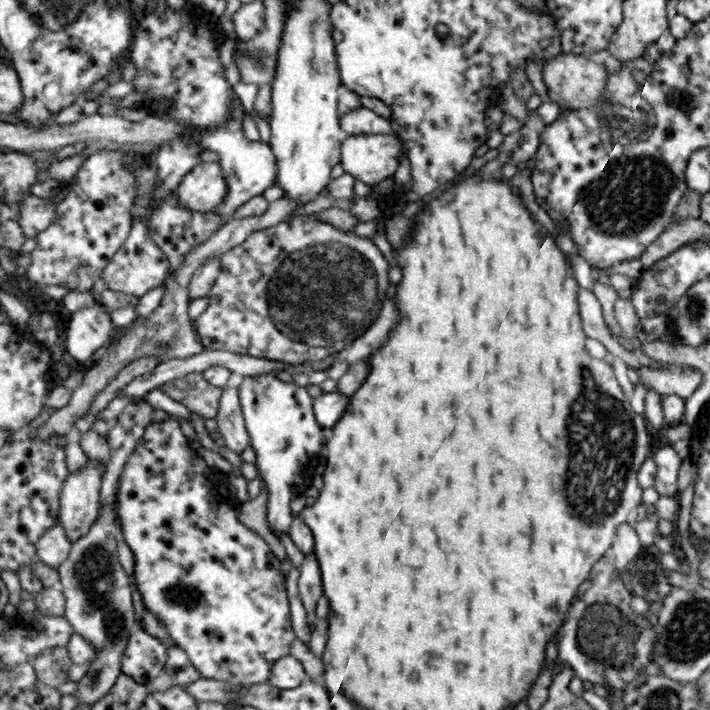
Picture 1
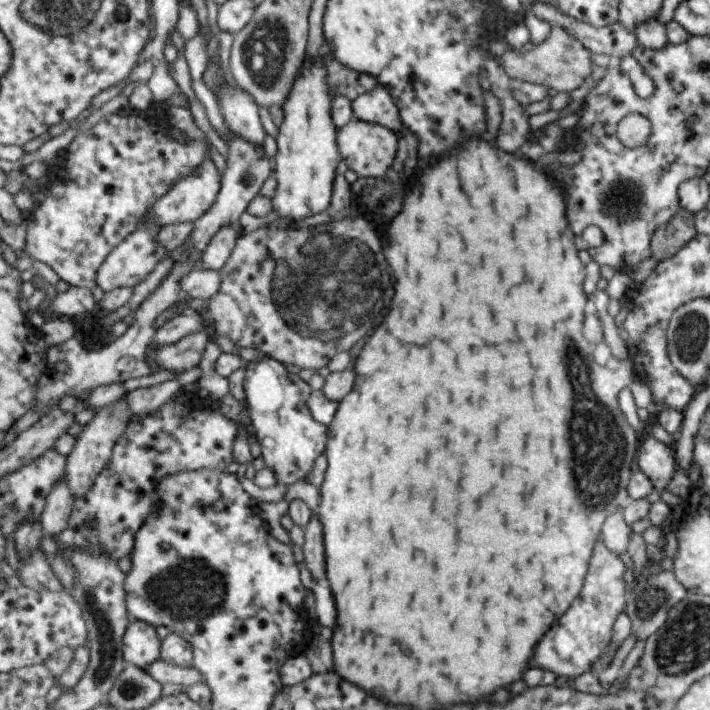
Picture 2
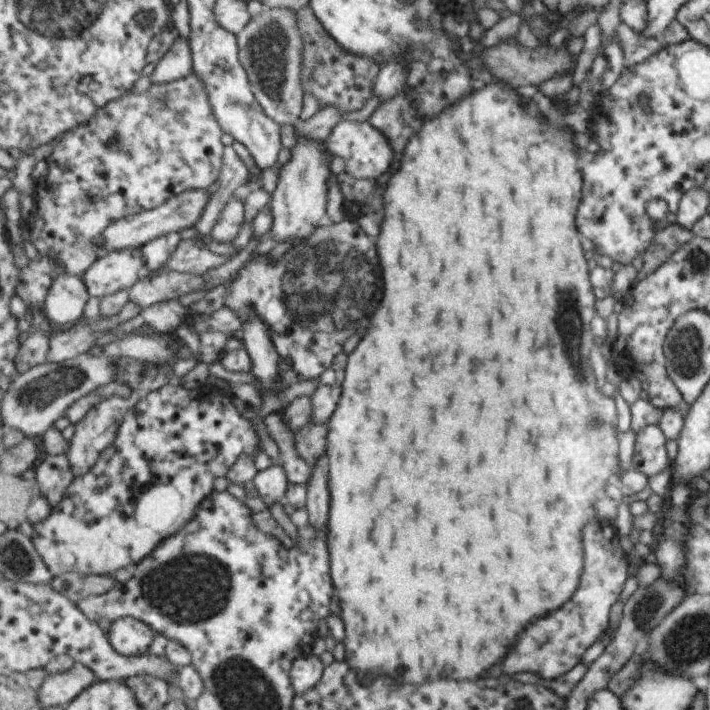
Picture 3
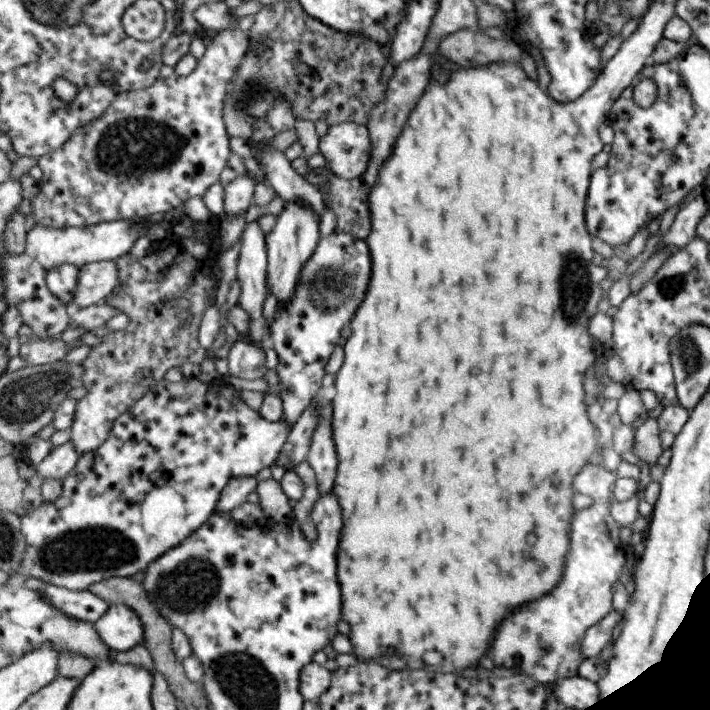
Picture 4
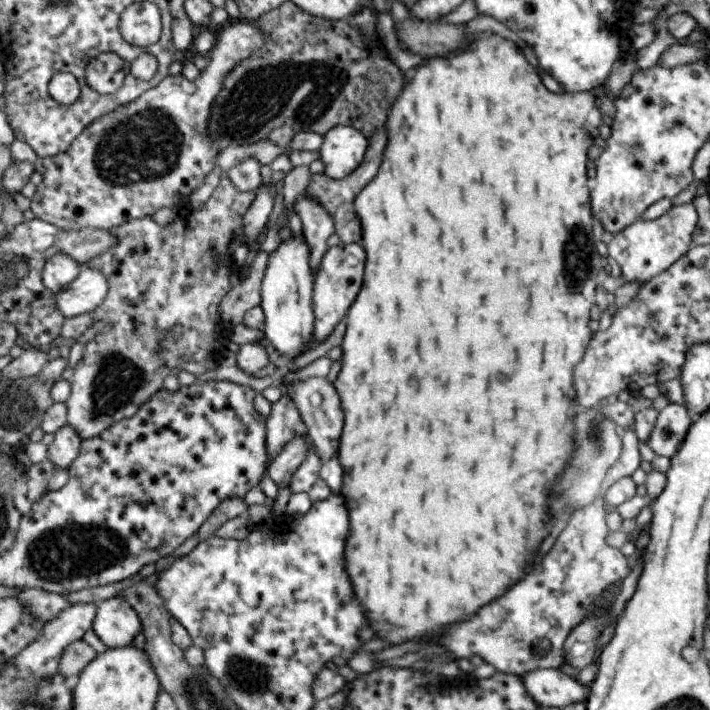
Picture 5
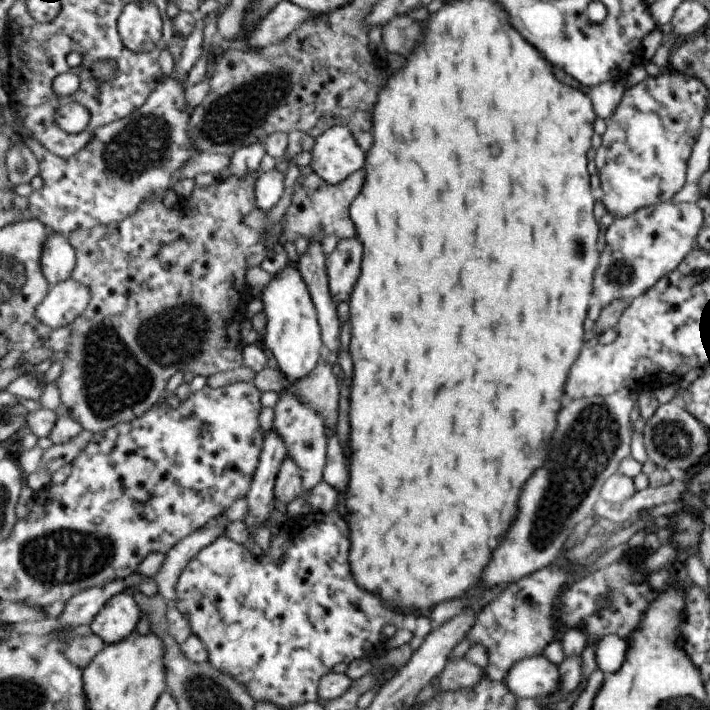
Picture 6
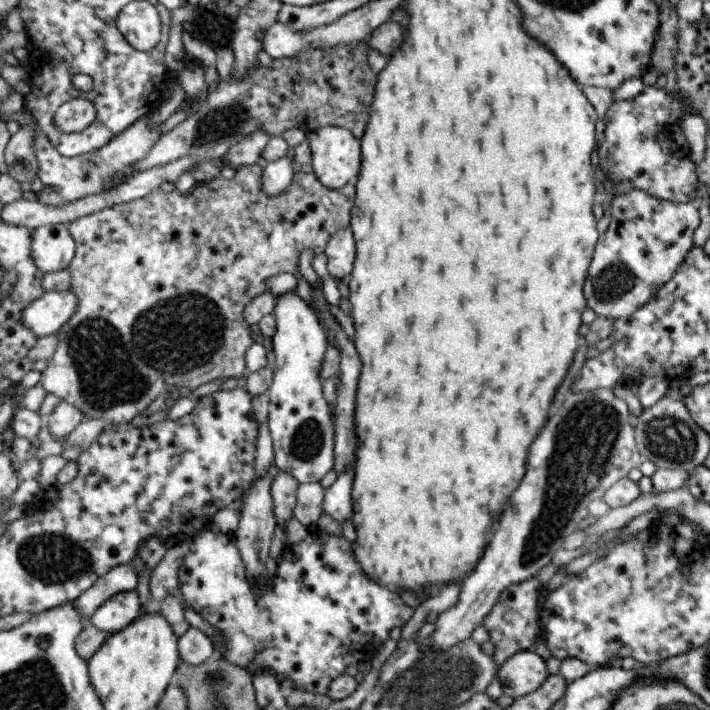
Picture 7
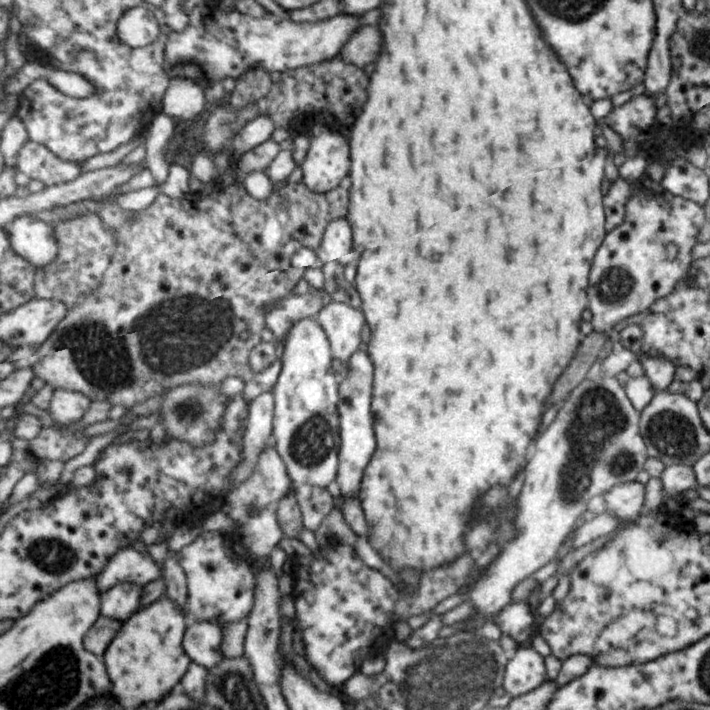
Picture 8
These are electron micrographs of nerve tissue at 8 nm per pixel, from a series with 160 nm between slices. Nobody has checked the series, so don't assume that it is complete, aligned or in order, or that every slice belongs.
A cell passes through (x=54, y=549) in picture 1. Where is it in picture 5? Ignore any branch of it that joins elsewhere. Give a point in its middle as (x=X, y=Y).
(x=65, y=451)

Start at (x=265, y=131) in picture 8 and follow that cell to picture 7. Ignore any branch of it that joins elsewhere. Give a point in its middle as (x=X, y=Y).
(x=249, y=152)

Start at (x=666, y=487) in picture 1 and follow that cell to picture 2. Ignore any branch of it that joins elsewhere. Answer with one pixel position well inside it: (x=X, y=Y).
(x=657, y=461)

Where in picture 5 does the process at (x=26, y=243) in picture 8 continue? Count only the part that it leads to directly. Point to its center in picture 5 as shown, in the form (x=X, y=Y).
(x=62, y=270)

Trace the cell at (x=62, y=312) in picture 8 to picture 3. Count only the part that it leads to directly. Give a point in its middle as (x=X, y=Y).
(x=116, y=271)

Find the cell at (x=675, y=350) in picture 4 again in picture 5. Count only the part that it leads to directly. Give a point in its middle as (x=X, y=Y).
(x=704, y=372)

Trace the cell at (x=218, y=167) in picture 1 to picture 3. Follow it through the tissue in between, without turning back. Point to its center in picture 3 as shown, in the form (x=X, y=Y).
(x=184, y=212)

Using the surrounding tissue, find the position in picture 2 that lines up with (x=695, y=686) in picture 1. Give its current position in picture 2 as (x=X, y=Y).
(x=691, y=693)

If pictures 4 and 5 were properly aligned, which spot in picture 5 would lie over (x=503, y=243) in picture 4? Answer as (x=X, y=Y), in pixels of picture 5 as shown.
(x=503, y=243)

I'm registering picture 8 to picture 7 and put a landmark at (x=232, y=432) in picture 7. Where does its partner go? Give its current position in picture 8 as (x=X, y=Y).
(x=238, y=430)

